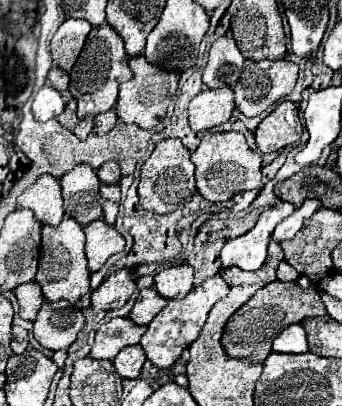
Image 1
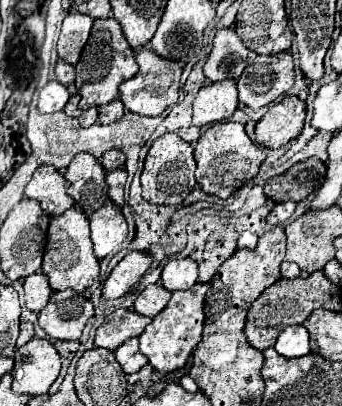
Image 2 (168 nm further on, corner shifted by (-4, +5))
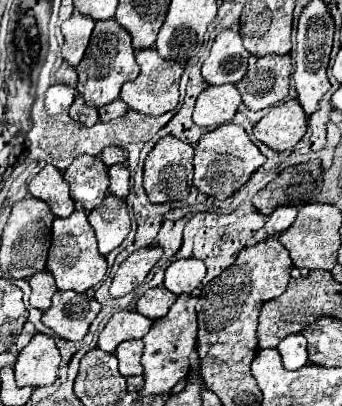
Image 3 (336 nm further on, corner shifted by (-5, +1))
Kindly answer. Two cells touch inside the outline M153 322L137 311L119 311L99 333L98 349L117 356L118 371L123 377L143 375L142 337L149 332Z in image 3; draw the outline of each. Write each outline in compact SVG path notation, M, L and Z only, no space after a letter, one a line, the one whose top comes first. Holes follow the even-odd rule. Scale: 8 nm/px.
M119 311L111 316L105 328L99 333L98 349L114 353L123 341L142 340L153 322L154 320L137 311Z
M127 340L120 343L115 349L118 360L118 371L123 377L143 375L141 356L144 348L142 340Z

